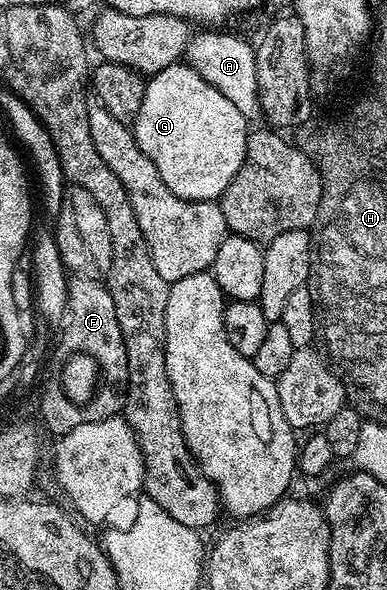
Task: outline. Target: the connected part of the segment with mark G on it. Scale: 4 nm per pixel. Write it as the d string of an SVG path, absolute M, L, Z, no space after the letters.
M175 62L169 68L147 78L145 100L141 102L141 112L137 112L133 123L135 139L145 156L153 160L161 180L169 187L169 192L194 202L214 202L219 200L229 187L233 176L237 175L246 156L246 140L249 123L236 106L226 96L221 96L209 80L202 78L190 64Z

